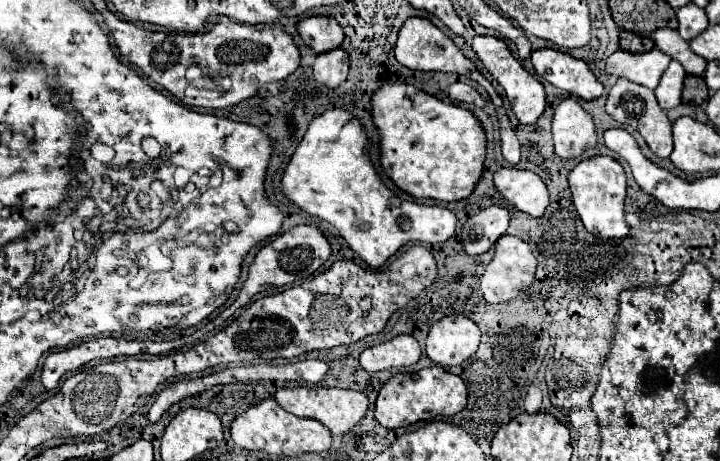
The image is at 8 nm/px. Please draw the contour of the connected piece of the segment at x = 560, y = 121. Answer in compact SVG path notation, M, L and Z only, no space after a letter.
M567 98L555 108L551 134L555 154L561 158L577 158L597 146L595 124L575 98Z

